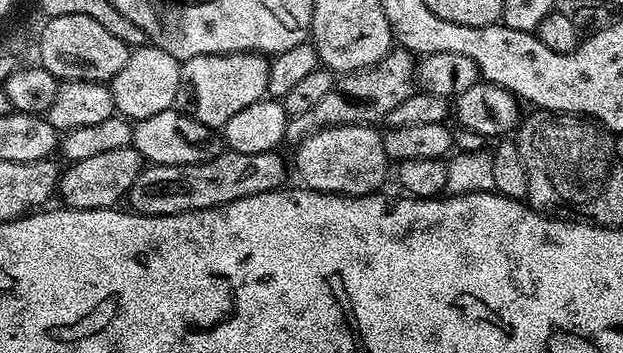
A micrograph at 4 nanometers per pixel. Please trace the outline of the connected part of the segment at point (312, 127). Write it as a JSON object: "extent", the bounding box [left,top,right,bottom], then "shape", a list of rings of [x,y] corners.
{"extent":[284,48,417,144],"shape":[[[393,48],[377,66],[358,70],[355,74],[343,75],[333,85],[332,91],[316,107],[310,108],[310,112],[293,114],[289,117],[284,142],[288,144],[290,142],[292,142],[291,144],[299,144],[314,132],[318,132],[327,126],[363,126],[366,120],[376,120],[372,118],[380,118],[380,120],[387,119],[388,114],[394,112],[394,108],[398,108],[398,104],[402,104],[402,100],[406,100],[414,93],[414,87],[416,86],[416,63],[417,59],[409,54],[407,50]]]}

